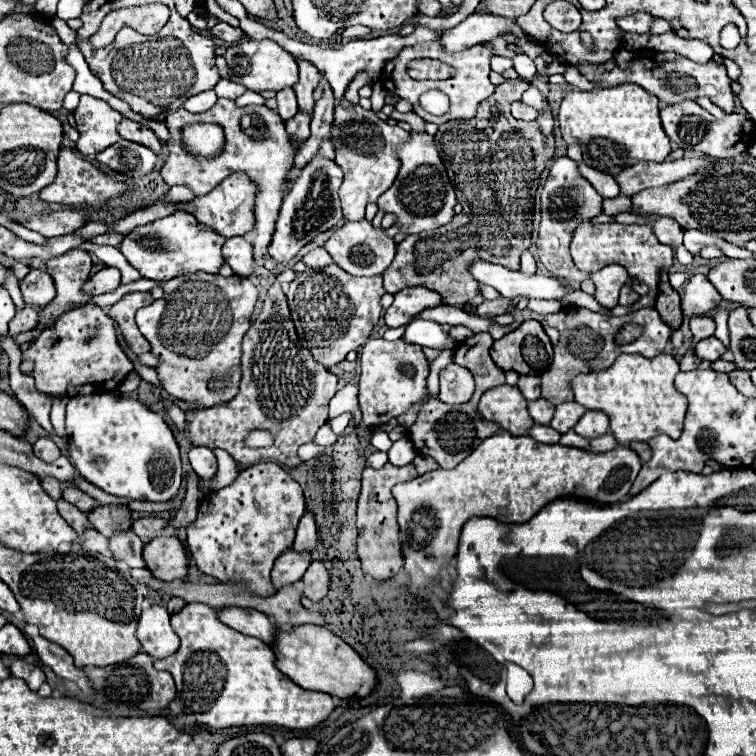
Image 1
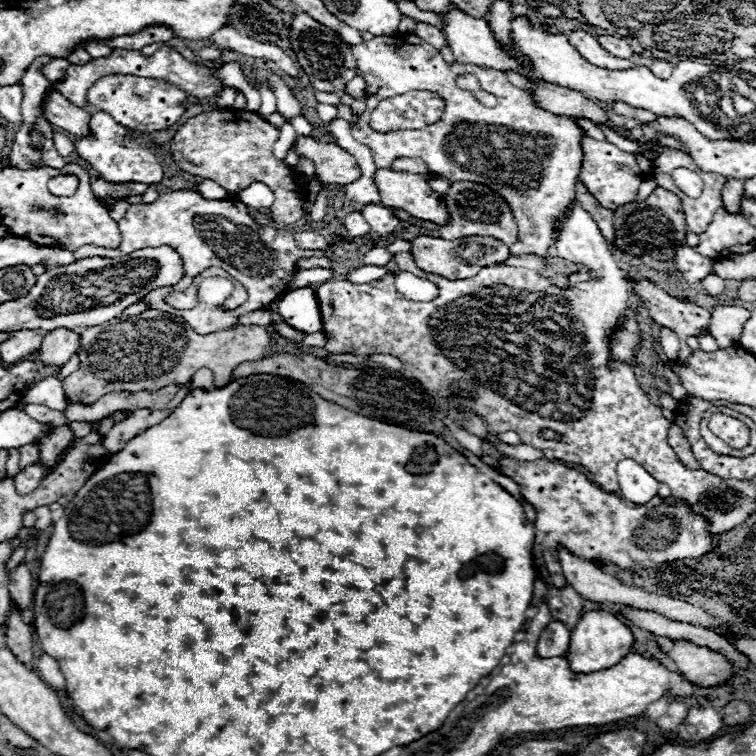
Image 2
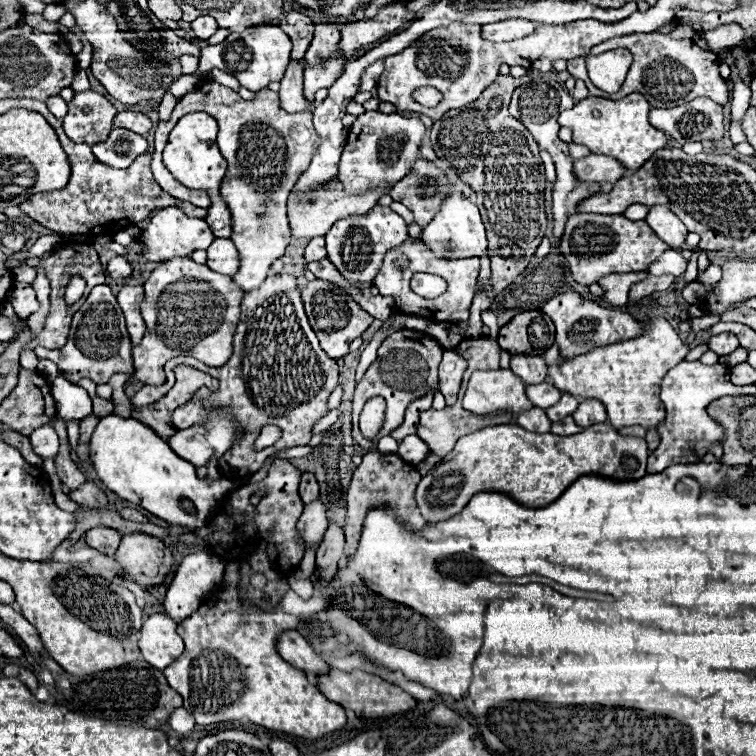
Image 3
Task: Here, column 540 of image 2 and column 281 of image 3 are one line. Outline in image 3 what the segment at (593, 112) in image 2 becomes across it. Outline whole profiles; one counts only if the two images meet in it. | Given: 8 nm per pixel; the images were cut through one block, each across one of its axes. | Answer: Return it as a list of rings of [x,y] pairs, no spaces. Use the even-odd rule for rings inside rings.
[[[290,62],[288,70],[282,78],[282,86],[280,86],[280,108],[284,108],[286,112],[304,112],[308,110],[308,102],[304,100],[304,92],[302,92],[302,74],[304,68],[298,62]]]

